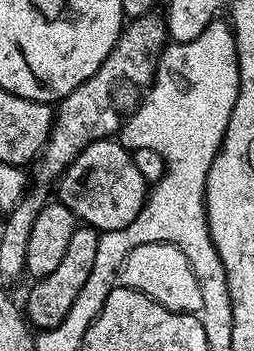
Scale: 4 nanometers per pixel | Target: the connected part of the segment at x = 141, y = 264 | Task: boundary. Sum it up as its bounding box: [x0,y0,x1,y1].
[118,242,203,314]

